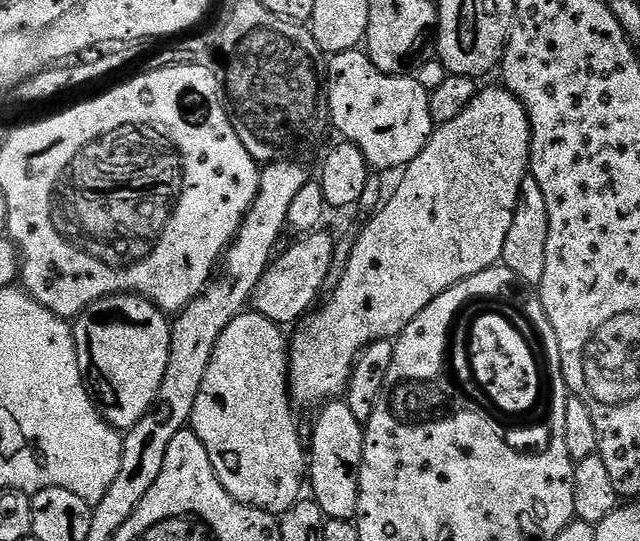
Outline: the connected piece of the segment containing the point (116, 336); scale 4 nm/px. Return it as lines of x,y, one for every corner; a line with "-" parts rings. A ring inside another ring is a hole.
108,295
92,303
81,315
76,316
72,336
78,353
78,369
84,374
92,397
96,400
96,406
100,408
100,415
111,427
121,433
127,433
131,427
138,425
138,421
142,421
154,397
158,397
162,377
166,377
166,361
170,361
172,340
169,316
140,295

